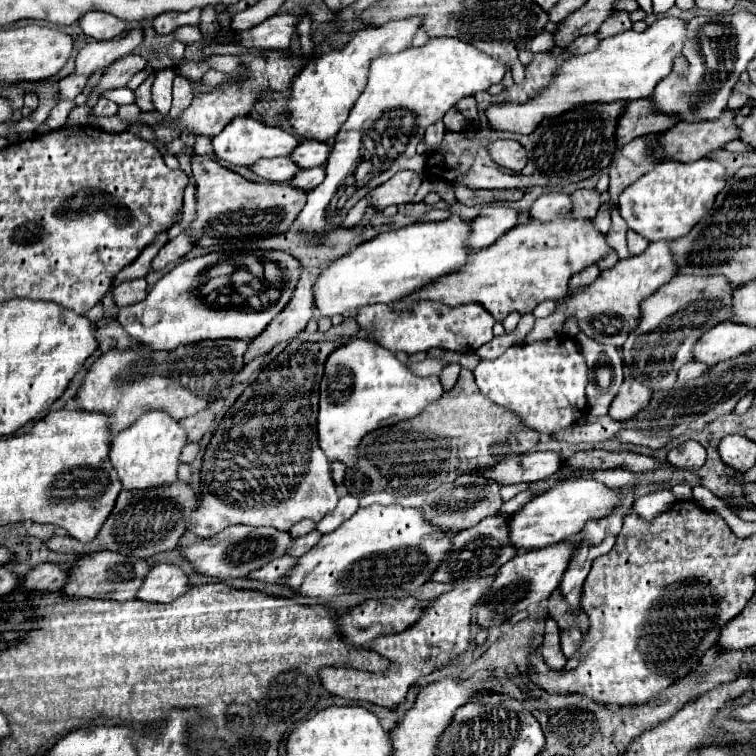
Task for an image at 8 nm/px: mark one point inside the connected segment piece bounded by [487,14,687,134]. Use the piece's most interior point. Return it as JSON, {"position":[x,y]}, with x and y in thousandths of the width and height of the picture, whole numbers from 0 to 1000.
{"position":[831,87]}

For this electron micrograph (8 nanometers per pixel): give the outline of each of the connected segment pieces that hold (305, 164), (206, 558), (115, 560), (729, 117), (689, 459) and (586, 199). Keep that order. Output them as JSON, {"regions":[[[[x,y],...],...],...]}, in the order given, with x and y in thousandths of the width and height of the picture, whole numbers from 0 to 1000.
{"regions":[[[[401,185],[390,196],[385,212],[390,217],[398,217],[398,222],[414,222],[414,220],[430,220],[435,204],[438,204],[438,190],[422,185]]],[[[303,696],[298,704],[263,714],[253,722],[242,725],[242,735],[255,746],[255,751],[271,762],[284,765],[316,765],[329,757],[345,751],[348,746],[377,735],[377,730],[388,722],[390,712],[382,704],[372,704],[366,698],[335,698],[335,696]]],[[[126,730],[112,735],[110,741],[99,743],[94,749],[94,759],[91,759],[91,770],[86,772],[83,783],[91,791],[144,791],[144,794],[173,794],[179,791],[181,780],[189,772],[189,765],[184,765],[176,754],[176,741],[168,741],[168,735],[155,733],[155,730]]],[[[959,143],[946,159],[898,161],[877,180],[880,196],[885,196],[882,209],[917,214],[933,209],[940,198],[956,196],[962,188],[975,185],[978,172],[972,167],[972,148],[967,143]]],[[[906,582],[901,590],[882,598],[882,608],[890,608],[890,614],[896,614],[898,619],[925,619],[927,614],[933,614],[933,606],[935,595],[922,582]]],[[[790,249],[763,251],[755,259],[758,259],[755,286],[782,286],[782,288],[787,288],[787,283],[790,283],[795,267],[798,267],[798,257]]]]}

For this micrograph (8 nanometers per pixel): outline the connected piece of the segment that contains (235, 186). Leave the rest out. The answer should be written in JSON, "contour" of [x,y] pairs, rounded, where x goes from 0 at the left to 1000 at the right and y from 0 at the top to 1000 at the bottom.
{"contour":[[[253,206],[255,235],[261,241],[261,288],[247,302],[261,317],[261,325],[282,325],[282,323],[329,323],[340,320],[372,307],[380,307],[393,283],[398,280],[401,270],[406,267],[406,254],[398,249],[388,249],[380,241],[332,241],[313,228],[306,228],[290,220],[284,212],[271,206]]]}

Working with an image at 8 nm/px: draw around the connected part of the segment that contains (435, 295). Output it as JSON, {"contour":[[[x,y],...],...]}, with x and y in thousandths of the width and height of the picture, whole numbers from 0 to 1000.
{"contour":[[[742,286],[726,294],[716,294],[716,291],[700,291],[692,296],[684,296],[684,302],[673,304],[668,312],[663,312],[663,317],[657,317],[655,323],[644,325],[642,331],[628,333],[620,341],[620,349],[615,349],[615,354],[610,354],[610,360],[604,360],[604,365],[591,365],[589,370],[578,370],[578,376],[570,376],[570,381],[557,381],[549,392],[538,392],[536,397],[525,399],[522,407],[541,407],[544,399],[549,397],[583,397],[594,405],[604,405],[604,402],[618,402],[618,399],[634,399],[639,402],[657,426],[665,426],[665,421],[671,415],[676,415],[679,410],[687,415],[697,415],[705,413],[710,402],[721,399],[721,397],[747,397],[750,392],[750,373],[758,362],[790,349],[795,341],[800,341],[811,328],[803,323],[803,310],[792,307],[787,294],[782,288],[753,288],[753,286]]]}

